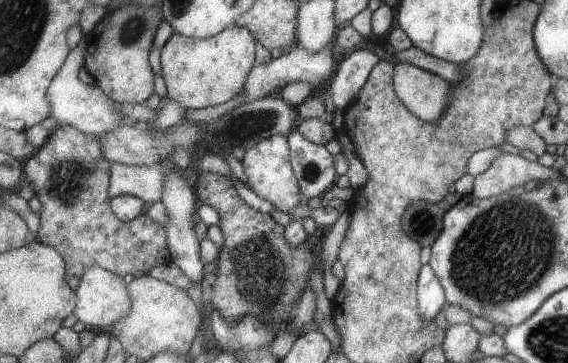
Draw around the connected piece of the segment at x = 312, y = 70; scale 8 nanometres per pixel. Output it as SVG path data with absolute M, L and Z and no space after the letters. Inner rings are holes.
M332 43L326 45L318 53L310 53L306 49L296 47L288 54L283 53L279 58L272 58L267 63L254 66L254 69L250 71L249 77L246 79L244 89L242 89L242 93L246 95L245 102L280 95L282 89L290 83L306 82L314 85L317 89L319 85L322 85L324 81L336 73L336 65L338 63L333 58L331 45Z

